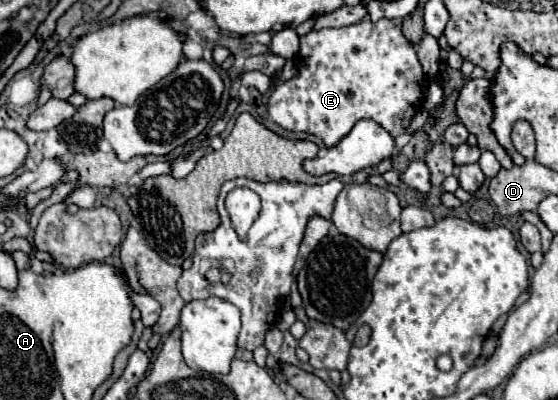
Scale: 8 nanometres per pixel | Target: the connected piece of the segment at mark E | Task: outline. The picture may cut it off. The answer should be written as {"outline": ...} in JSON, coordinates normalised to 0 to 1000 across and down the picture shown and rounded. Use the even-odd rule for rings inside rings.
{"outline":[[[654,43],[643,63],[554,78],[539,93],[539,123],[525,153],[532,183],[518,203],[493,213],[478,258],[478,283],[500,318],[525,333],[557,333],[572,343],[582,368],[600,368],[647,298],[668,298],[697,328],[701,343],[711,343],[733,318],[754,263],[758,178],[744,118],[719,83],[715,48],[679,48],[665,58],[661,43]]]}

